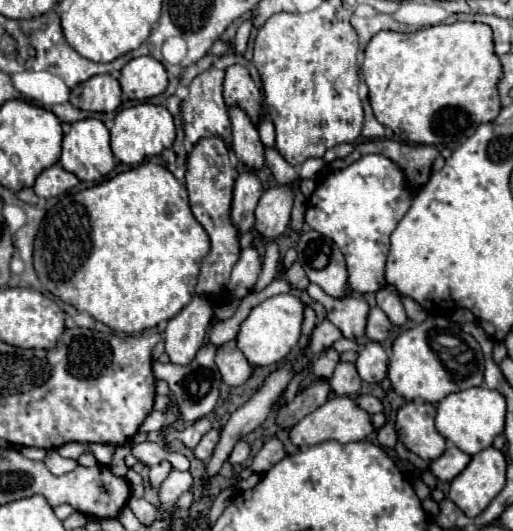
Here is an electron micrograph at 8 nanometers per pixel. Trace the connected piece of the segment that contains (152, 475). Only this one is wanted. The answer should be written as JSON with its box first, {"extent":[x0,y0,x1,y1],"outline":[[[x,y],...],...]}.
{"extent":[148,461,172,487],"outline":[[[162,461],[160,465],[154,465],[150,467],[150,473],[148,473],[148,481],[150,481],[150,487],[160,487],[160,483],[166,479],[168,471],[172,469],[172,465],[168,461]]]}

